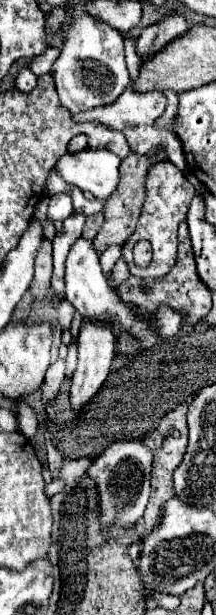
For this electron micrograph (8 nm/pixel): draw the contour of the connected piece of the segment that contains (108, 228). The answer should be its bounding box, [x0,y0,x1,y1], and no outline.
[93,148,167,254]

